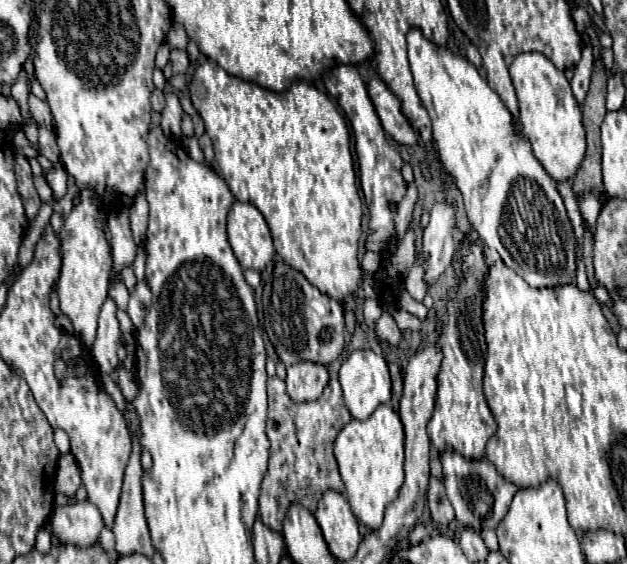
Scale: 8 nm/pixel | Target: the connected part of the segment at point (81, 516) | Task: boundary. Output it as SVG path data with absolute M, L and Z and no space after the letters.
M89 500L59 506L49 518L49 528L63 544L73 544L77 548L89 548L97 542L103 530L103 518Z

